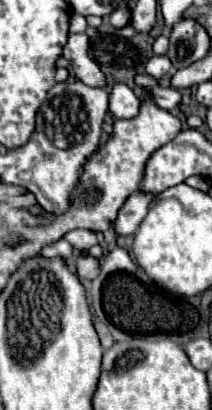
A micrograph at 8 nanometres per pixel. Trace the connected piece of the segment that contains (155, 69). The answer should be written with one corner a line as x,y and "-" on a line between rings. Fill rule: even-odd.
153,55
147,65
145,65
145,71
155,77
155,79
161,79
165,73
171,71
171,61
167,55

